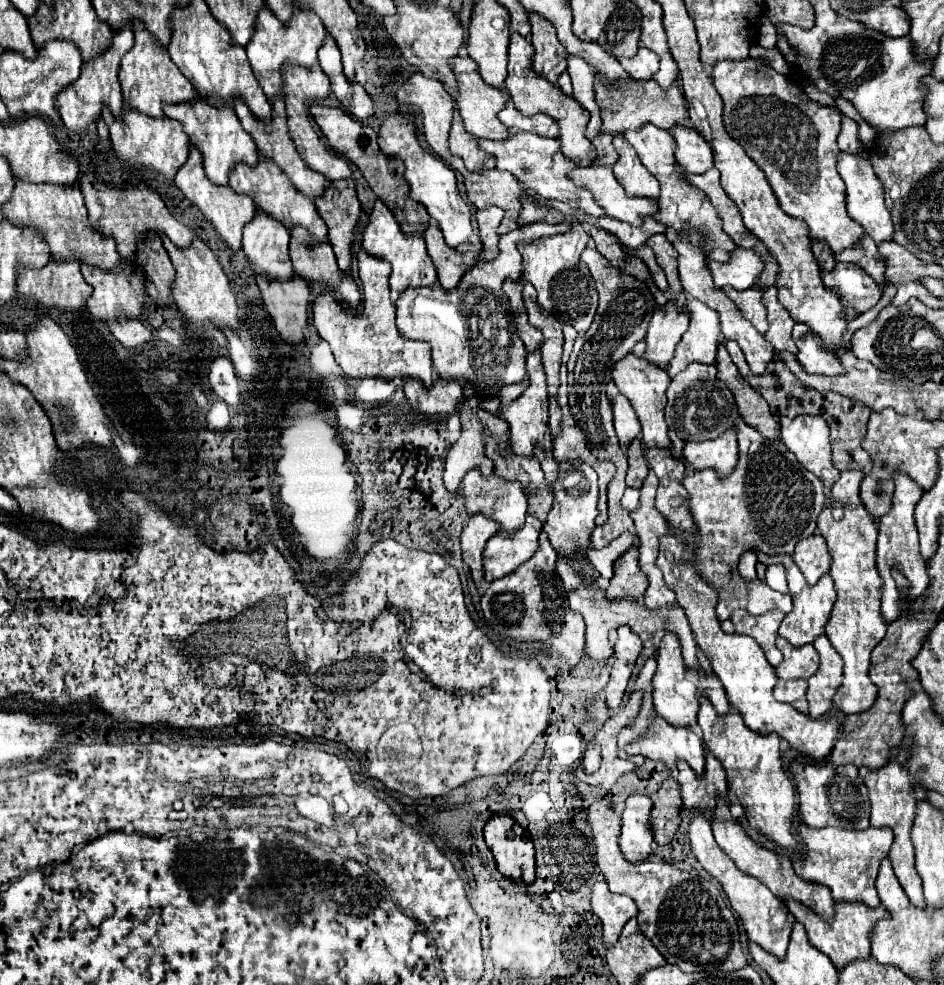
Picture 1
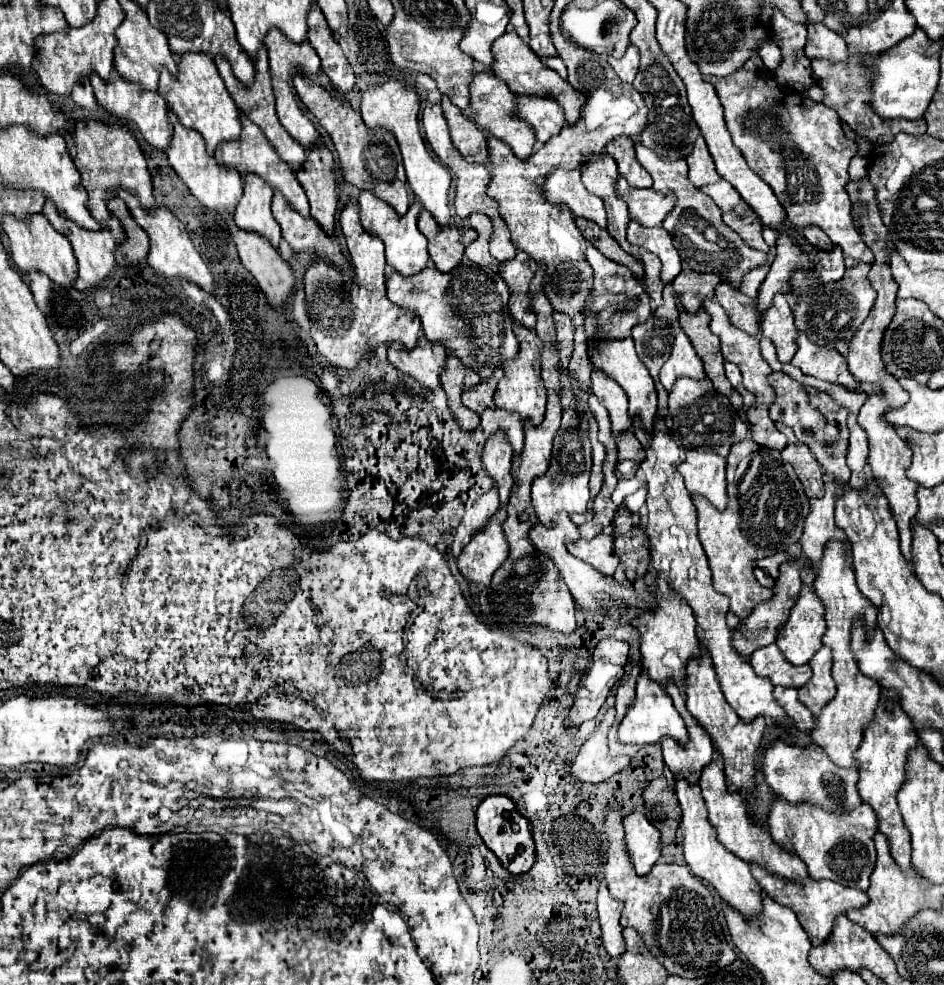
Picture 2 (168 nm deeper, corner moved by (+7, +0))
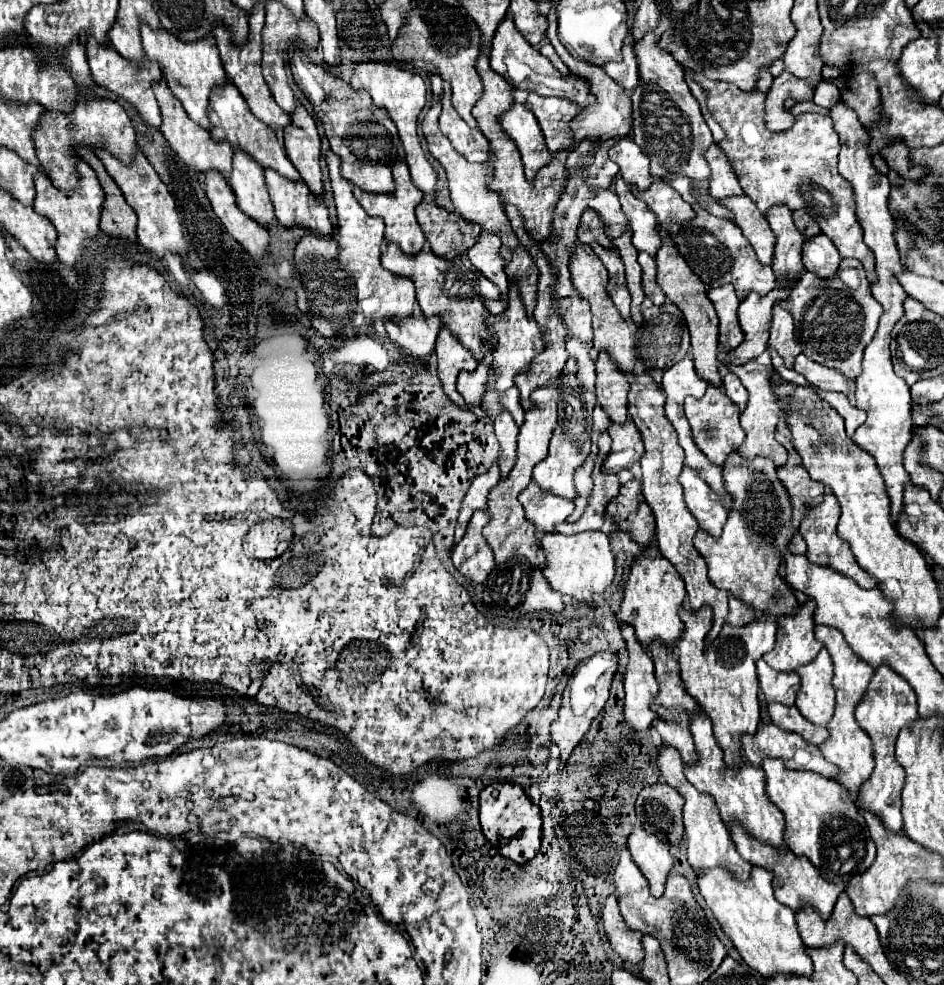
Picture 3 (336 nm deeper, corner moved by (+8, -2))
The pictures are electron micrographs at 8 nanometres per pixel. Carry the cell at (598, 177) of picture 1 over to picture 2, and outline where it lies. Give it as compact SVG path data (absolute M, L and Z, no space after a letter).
M624 178L616 182L616 194L626 200L628 214L642 226L660 226L664 216L672 210L674 200L670 194L658 194L652 188L632 190Z

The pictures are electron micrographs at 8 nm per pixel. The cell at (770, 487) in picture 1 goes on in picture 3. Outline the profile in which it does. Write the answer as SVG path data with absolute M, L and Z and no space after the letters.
M733 452L725 462L723 478L727 490L733 494L733 510L721 538L713 540L703 530L695 534L695 548L709 566L709 580L717 588L723 588L729 594L739 596L743 602L749 602L755 610L765 610L775 616L795 614L799 604L793 596L793 590L779 576L781 558L777 554L777 550L785 548L795 534L789 522L791 500L779 484L775 466L771 466L767 458L755 458L747 462Z

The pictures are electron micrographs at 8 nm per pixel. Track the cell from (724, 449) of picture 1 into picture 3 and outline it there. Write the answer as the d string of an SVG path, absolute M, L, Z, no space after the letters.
M683 468L679 482L683 486L683 496L689 512L697 518L699 528L711 534L713 538L721 536L723 524L727 522L727 510L721 504L721 498L695 474L691 468Z

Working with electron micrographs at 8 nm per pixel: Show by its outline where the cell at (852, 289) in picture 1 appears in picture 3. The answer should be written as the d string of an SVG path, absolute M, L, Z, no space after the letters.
M813 236L803 242L803 266L821 278L831 278L841 262L835 244L825 236Z

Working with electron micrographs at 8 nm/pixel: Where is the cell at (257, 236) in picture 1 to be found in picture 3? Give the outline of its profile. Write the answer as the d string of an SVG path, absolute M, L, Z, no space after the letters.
M239 148L233 150L233 170L229 176L229 184L237 196L239 208L247 216L257 220L265 228L275 222L275 212L267 194L263 168Z

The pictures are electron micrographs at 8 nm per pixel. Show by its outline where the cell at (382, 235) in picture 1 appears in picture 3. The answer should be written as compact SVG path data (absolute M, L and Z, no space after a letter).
M403 160L393 164L393 174L397 174L397 190L389 192L389 194L373 194L373 192L365 192L361 188L353 188L353 194L357 198L357 202L365 208L367 214L371 216L379 216L385 220L385 240L397 244L405 254L417 254L421 252L423 244L425 244L425 234L415 218L415 206L423 200L423 192L411 182L407 164Z

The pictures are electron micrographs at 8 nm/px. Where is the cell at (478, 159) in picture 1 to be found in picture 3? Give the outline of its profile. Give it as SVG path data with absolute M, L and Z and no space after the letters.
M445 82L443 92L443 110L439 118L439 130L451 140L453 148L461 152L469 162L485 162L491 156L491 148L487 138L479 128L471 130L467 122L457 114L457 110L451 106L451 86Z

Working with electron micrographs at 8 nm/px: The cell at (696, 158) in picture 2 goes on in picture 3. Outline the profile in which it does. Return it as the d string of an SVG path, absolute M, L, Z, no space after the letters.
M713 144L709 148L709 152L705 154L709 166L711 166L711 180L709 180L709 194L713 198L727 198L727 196L741 196L743 190L737 182L737 176L727 160L727 156L723 154L723 150Z

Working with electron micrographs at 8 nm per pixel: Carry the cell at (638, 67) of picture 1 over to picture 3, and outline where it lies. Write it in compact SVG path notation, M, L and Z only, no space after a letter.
M627 36L625 44L623 44L623 60L621 62L607 62L605 66L607 76L611 76L615 82L619 82L619 86L623 86L625 90L635 90L637 82L639 82L639 74L637 74L637 58L633 54L633 46L631 46L631 36Z

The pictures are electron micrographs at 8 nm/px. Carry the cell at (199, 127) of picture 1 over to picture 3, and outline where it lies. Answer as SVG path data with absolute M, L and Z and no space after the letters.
M147 24L141 26L141 38L143 38L143 48L149 60L157 62L169 82L171 92L181 100L183 108L187 110L189 118L209 130L209 118L207 118L207 102L209 102L209 92L213 86L219 86L225 82L225 70L221 66L219 58L219 48L215 44L213 34L207 34L195 42L183 42L175 34L159 28L151 30Z

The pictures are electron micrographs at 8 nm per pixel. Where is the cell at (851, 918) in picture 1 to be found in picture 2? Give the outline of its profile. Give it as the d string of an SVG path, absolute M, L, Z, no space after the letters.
M752 868L752 876L772 900L776 900L782 906L790 906L796 912L804 932L808 934L814 946L822 946L824 942L830 940L836 918L840 914L846 914L852 908L864 908L870 902L866 892L860 892L858 888L844 888L840 884L832 884L830 880L822 880L820 884L816 884L812 878L808 878L808 884L784 884L784 880L776 880L776 876L768 876L764 868Z

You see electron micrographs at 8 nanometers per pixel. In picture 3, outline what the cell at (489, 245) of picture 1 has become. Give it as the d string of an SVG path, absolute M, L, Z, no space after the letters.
M483 232L479 236L479 242L475 242L475 246L467 252L471 264L485 278L489 278L501 292L501 300L485 300L485 306L493 316L501 314L507 308L507 288L509 288L509 280L505 274L505 260L499 256L499 248L501 240L491 232Z

